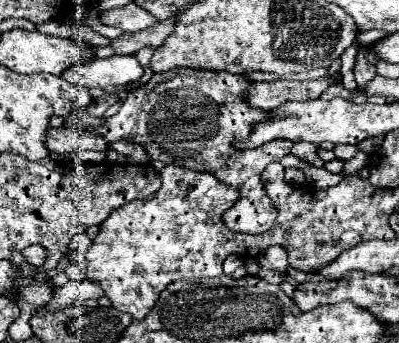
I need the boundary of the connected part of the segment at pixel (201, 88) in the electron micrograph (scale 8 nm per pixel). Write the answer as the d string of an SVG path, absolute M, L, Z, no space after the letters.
M174 69L168 73L154 73L148 85L126 95L120 111L104 125L90 127L80 123L76 129L96 133L108 143L126 139L130 143L142 145L152 161L164 161L168 165L212 173L218 181L232 185L242 193L234 207L224 213L224 225L230 231L258 235L268 231L276 219L276 207L266 197L260 175L268 163L280 161L284 155L288 155L294 143L276 139L256 149L232 149L232 139L246 137L246 133L252 131L252 123L264 119L266 115L266 111L252 109L246 105L246 101L242 101L242 95L248 87L250 81L244 75L232 75L224 71Z

